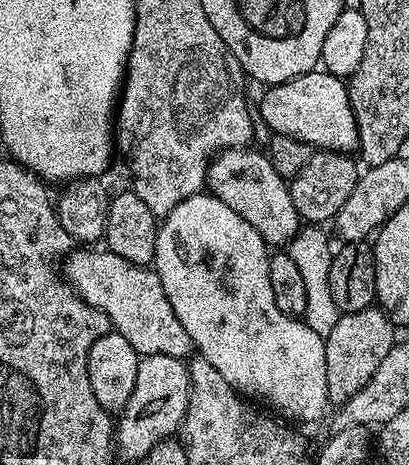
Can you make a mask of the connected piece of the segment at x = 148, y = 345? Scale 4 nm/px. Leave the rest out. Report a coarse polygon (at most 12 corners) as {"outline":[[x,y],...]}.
{"outline":[[80,247],[62,273],[141,357],[194,346],[155,268]]}

